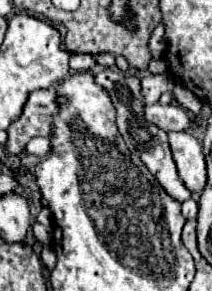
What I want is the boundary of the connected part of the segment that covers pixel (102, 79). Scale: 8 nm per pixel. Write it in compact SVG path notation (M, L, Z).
M101 67L101 69L97 69L95 81L109 93L109 97L113 101L115 117L117 117L115 123L117 123L119 133L125 139L127 147L131 151L137 151L139 153L139 157L145 163L145 167L159 179L159 183L163 185L163 189L173 199L179 199L181 203L187 201L191 197L191 191L183 185L183 181L177 175L175 161L171 157L171 149L169 149L169 143L167 143L167 133L163 129L159 129L155 123L151 123L151 121L145 119L145 101L143 101L141 93L139 93L141 79L135 77L135 75L125 75L123 71L113 69L113 67Z

